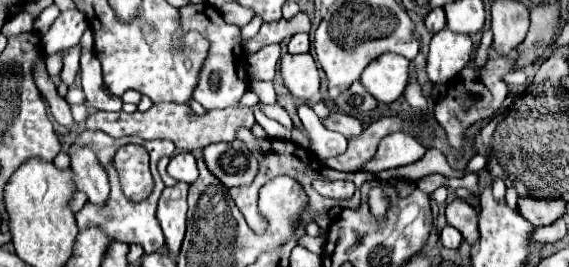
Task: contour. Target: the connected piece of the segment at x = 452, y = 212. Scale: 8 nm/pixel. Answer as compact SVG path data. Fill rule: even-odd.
M460 198L452 200L446 206L446 222L450 226L454 226L464 236L464 240L468 240L470 244L474 244L476 238L480 236L478 234L478 216L476 216L474 206L470 206L468 202L464 202Z

